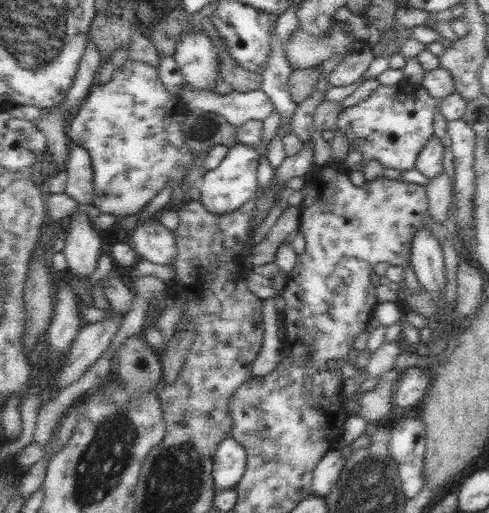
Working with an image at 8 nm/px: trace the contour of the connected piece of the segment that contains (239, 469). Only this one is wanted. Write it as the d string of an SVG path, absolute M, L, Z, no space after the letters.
M229 433L218 445L213 462L212 476L216 491L235 488L246 469L245 448Z

